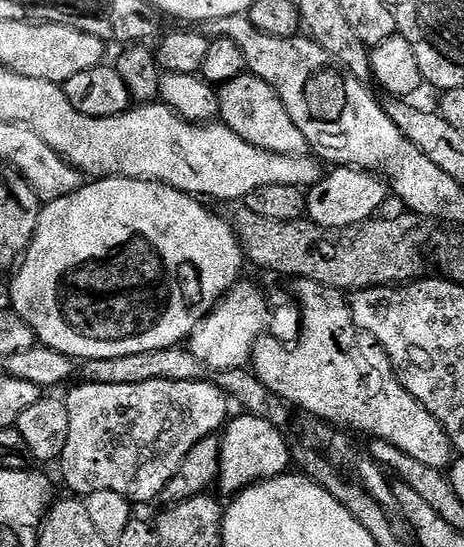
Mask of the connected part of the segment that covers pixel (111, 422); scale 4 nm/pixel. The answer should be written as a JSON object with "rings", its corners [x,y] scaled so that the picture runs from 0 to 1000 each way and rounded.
{"rings":[[[446,691],[407,698],[323,695],[287,706],[170,698],[153,718],[142,718],[140,729],[149,750],[149,803],[140,806],[131,850],[136,878],[153,898],[147,901],[185,910],[216,896],[244,896],[244,903],[261,903],[291,925],[341,916],[356,888],[384,867],[407,823],[416,823],[433,801],[466,795],[494,768],[489,718]]]}

